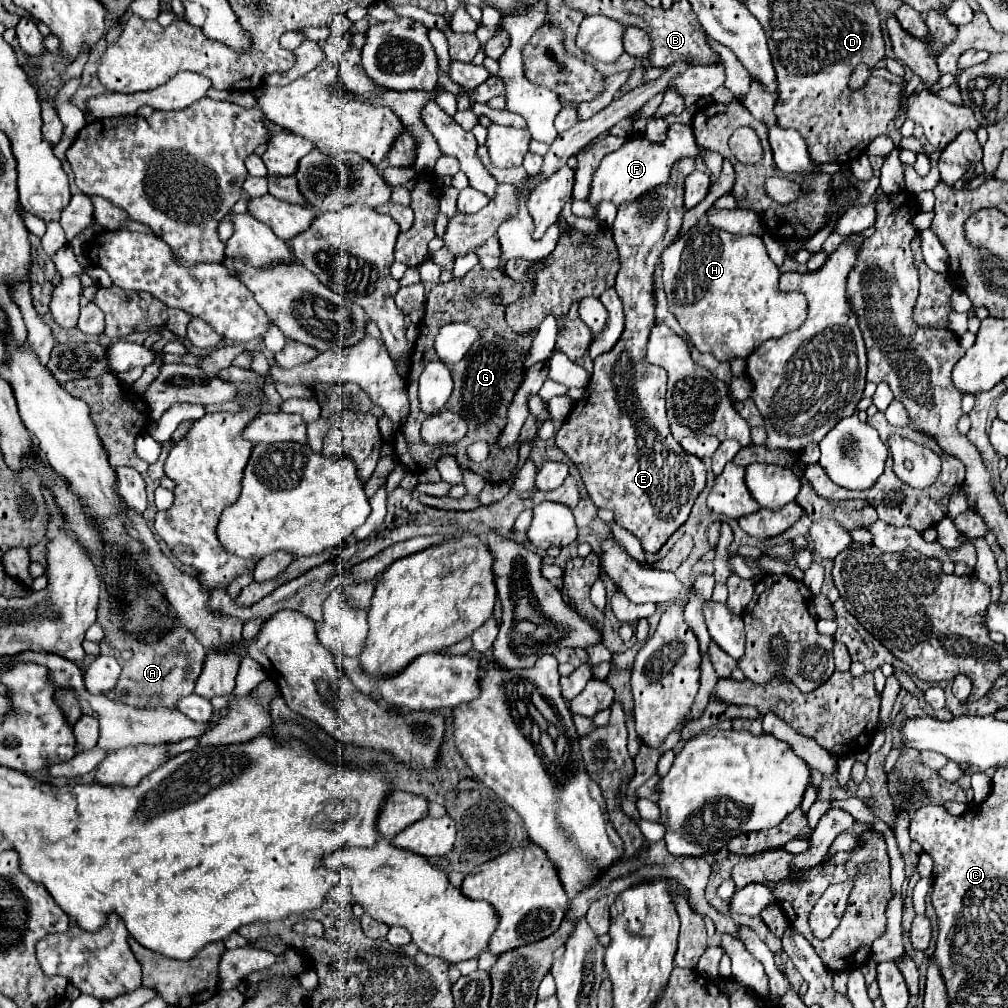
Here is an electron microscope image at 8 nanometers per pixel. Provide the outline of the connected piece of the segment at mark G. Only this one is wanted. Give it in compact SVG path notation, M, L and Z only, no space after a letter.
M475 265L465 277L453 279L453 281L449 281L449 283L439 283L439 285L435 285L435 287L431 289L427 301L425 301L425 317L423 317L423 321L421 321L421 325L419 325L421 331L419 331L419 337L417 337L417 341L415 341L415 345L413 345L413 353L411 353L411 363L413 363L415 369L419 369L421 363L425 363L425 361L435 361L435 359L437 359L437 353L435 353L435 347L433 347L435 335L439 333L439 329L441 329L443 325L447 325L447 323L451 323L451 321L463 321L463 323L469 323L469 325L473 325L473 327L479 327L479 329L485 331L485 335L483 335L481 341L475 343L473 351L471 351L461 363L451 365L453 393L451 393L449 401L445 403L445 409L459 413L459 415L469 423L467 435L465 435L461 441L453 443L453 445L431 447L431 445L427 445L427 443L421 439L421 435L415 433L415 429L413 429L413 433L409 433L409 431L411 431L409 425L399 427L399 435L401 435L399 439L403 439L403 441L395 441L393 455L395 455L397 463L403 465L403 467L405 467L407 471L411 471L411 473L419 473L419 471L431 469L431 467L437 465L437 461L439 461L441 457L451 455L451 457L455 457L455 461L459 463L461 469L469 469L469 471L481 475L485 481L499 483L499 481L509 481L509 479L511 479L511 473L513 473L513 469L515 469L515 465L517 465L519 443L515 443L513 447L509 447L509 449L505 449L505 451L501 451L501 449L497 449L497 447L491 447L491 449L489 449L489 457L487 457L483 463L473 463L473 461L469 461L469 459L465 457L465 449L467 449L471 443L475 443L475 441L479 441L479 439L483 439L483 441L487 441L487 443L497 441L499 433L503 431L503 427L505 427L505 423L507 423L507 407L509 407L513 395L517 393L517 389L519 389L519 385L521 385L521 381L523 381L523 359L525 359L525 355L527 355L527 351L529 351L529 345L531 345L531 341L533 341L533 337L535 337L535 333L531 333L531 337L515 337L515 333L511 333L511 327L509 327L507 321L505 321L505 305L503 305L503 307L495 307L495 305L489 301L491 289L499 289L499 291L503 289L505 297L515 297L515 287L511 285L511 279L509 279L505 273L501 273L501 269L485 271L481 265Z

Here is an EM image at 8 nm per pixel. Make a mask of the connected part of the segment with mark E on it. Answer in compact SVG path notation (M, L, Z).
M683 157L679 159L673 167L671 167L671 175L669 175L669 181L665 185L659 185L655 189L651 189L649 193L641 195L637 201L631 201L631 203L625 203L619 207L617 211L617 217L613 221L613 239L617 243L617 249L619 249L619 257L623 261L623 269L619 269L619 277L617 277L617 283L615 283L615 291L619 295L619 299L623 301L623 309L625 309L625 317L627 317L627 325L625 325L625 331L623 331L623 337L617 341L615 349L611 349L611 353L603 353L595 359L595 371L591 375L591 381L589 385L585 387L585 395L573 405L569 417L563 421L559 433L557 433L557 447L575 463L575 467L579 469L579 475L585 483L585 489L589 493L589 499L595 503L595 507L605 507L605 509L611 509L613 515L615 515L615 521L627 529L629 533L633 533L639 541L641 541L641 547L647 551L647 553L657 553L665 543L667 539L687 521L689 513L691 513L691 507L697 499L697 495L703 491L705 487L705 465L699 457L687 453L677 439L673 439L671 435L671 427L669 427L669 421L667 421L667 413L665 413L665 389L667 389L667 373L663 373L663 369L651 365L647 359L645 359L645 347L647 347L647 333L651 331L651 325L655 323L655 269L657 265L661 263L661 253L667 245L671 245L677 235L679 235L679 229L681 229L681 219L683 219L683 213L685 213L685 207L683 207L683 181L687 177L687 173L691 173L695 169L695 159L691 157Z

